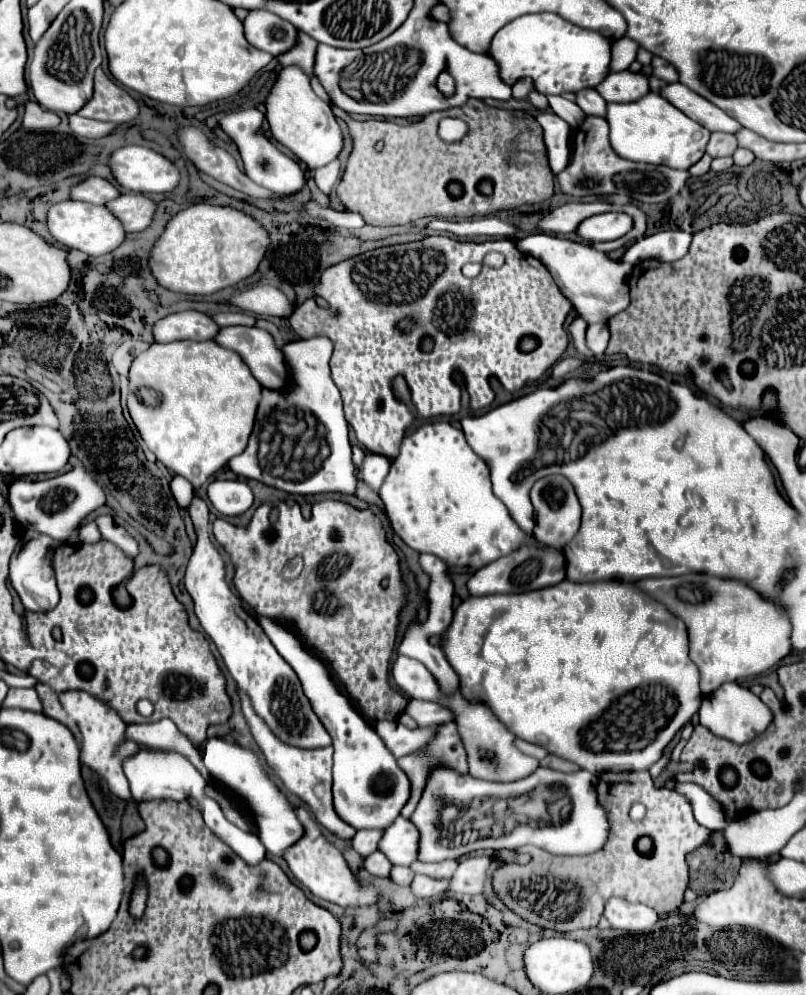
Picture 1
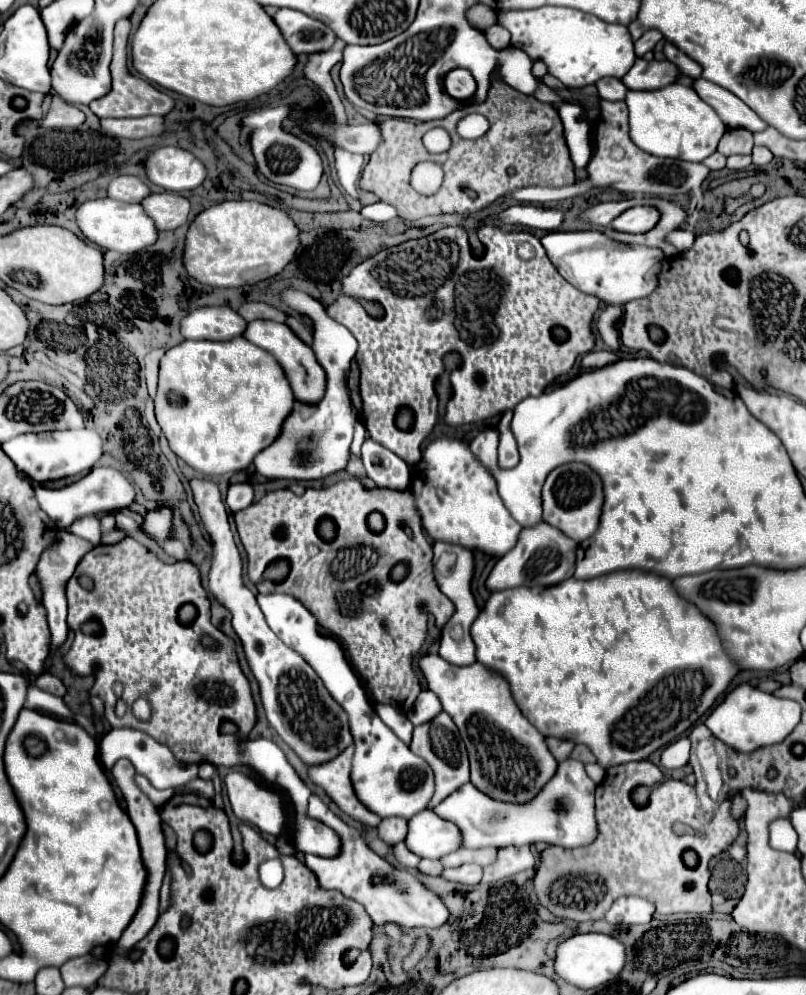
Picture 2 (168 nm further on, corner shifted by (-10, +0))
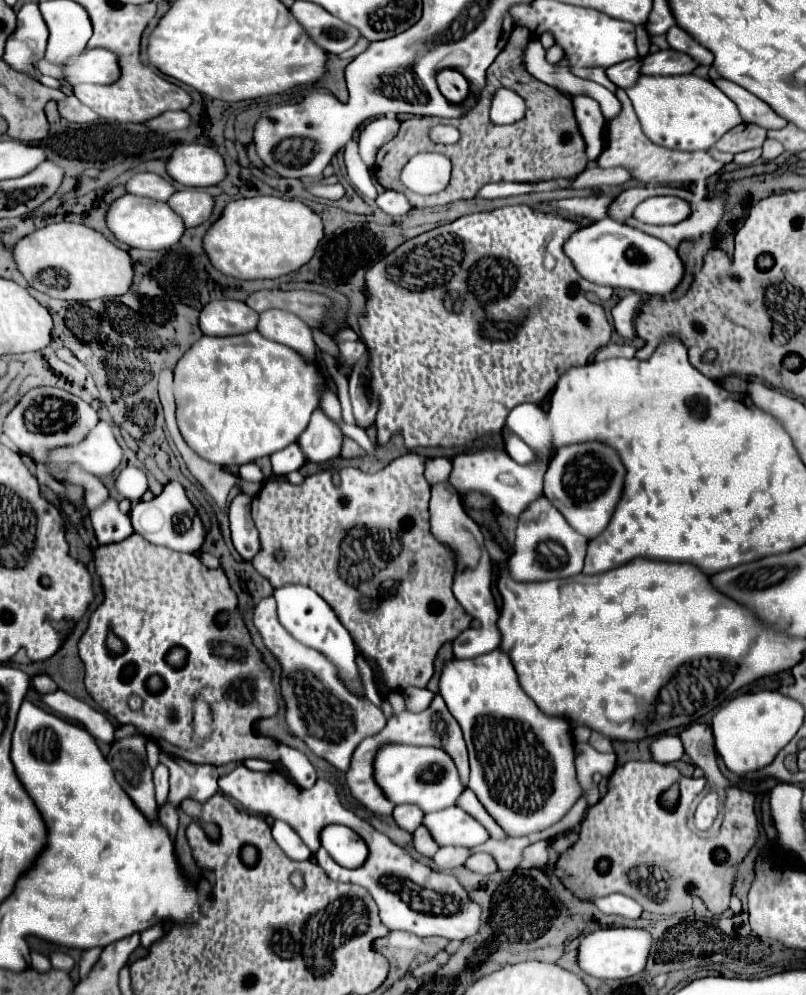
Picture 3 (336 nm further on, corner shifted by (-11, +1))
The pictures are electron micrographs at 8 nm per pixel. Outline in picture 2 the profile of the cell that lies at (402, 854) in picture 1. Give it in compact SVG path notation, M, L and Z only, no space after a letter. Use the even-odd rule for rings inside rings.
M424 810L408 820L406 844L420 858L442 858L462 846L462 832L432 810Z

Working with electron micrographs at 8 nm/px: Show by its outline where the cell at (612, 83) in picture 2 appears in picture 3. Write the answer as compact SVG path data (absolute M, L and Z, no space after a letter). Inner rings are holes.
M637 57L635 61L623 61L621 65L613 65L605 73L607 73L609 81L615 83L617 87L629 89L639 79L639 65L641 65L641 57Z

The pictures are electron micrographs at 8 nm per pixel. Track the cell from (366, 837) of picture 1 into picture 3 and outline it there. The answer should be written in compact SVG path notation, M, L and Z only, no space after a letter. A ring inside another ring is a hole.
M397 805L397 807L393 809L393 819L395 819L395 823L397 823L401 829L413 833L413 831L421 825L423 811L421 811L419 807L415 807L415 805Z

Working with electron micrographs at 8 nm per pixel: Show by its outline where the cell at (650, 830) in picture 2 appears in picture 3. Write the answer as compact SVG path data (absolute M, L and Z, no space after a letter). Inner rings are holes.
M655 761L619 765L609 779L605 797L589 807L579 831L579 841L561 853L555 863L555 867L565 873L561 879L565 889L571 891L579 901L587 903L591 897L623 893L633 897L647 913L671 915L691 909L687 887L693 885L695 895L711 913L727 911L733 885L733 867L747 855L759 837L757 817L753 811L755 797L739 787L727 789L725 817L719 835L701 839L687 827L687 805L701 793L703 785L705 779L681 777L673 765L661 765ZM675 781L681 783L679 801L675 809L665 809L661 805L661 795ZM719 847L729 853L727 865L717 865L713 859L713 851ZM743 851L745 855L741 855ZM601 859L611 861L607 873L597 871L597 863Z

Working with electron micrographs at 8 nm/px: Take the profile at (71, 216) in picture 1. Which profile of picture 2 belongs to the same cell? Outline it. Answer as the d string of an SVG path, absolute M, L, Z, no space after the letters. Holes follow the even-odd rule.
M102 198L102 200L90 200L84 202L78 212L76 212L78 226L82 234L106 248L106 250L116 250L116 252L138 252L146 246L152 246L158 240L158 228L154 226L154 220L142 210L140 204L128 204L128 202L118 202L112 198Z

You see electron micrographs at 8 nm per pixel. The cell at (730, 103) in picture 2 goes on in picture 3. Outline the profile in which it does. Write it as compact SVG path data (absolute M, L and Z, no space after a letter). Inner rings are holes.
M715 79L713 83L737 105L741 119L745 123L753 123L763 129L781 129L787 125L787 121L779 117L767 103L763 103L761 99L751 95L747 89L739 87L737 83L731 83L727 79Z

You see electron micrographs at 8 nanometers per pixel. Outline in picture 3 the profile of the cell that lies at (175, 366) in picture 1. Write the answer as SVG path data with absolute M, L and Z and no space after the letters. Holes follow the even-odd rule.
M257 331L245 333L245 335L233 335L233 337L201 337L197 343L193 343L183 357L177 361L175 369L173 369L173 389L175 389L175 419L177 419L177 427L185 439L185 443L203 459L221 465L221 467L229 467L229 465L245 465L251 461L257 461L261 457L267 457L279 449L283 449L285 445L291 445L291 441L295 441L299 437L299 433L303 433L303 429L307 427L309 415L313 409L319 407L319 389L323 383L323 377L317 373L317 369L313 367L313 363L299 359L297 353L293 349L287 349L285 345L279 345L275 341L267 341L265 337L261 337Z

